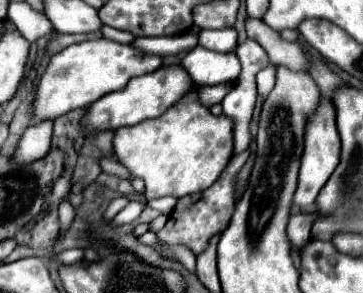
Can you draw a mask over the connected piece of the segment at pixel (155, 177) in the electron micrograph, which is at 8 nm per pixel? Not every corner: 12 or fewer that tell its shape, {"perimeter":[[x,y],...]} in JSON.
{"perimeter":[[195,89],[161,117],[121,127],[115,157],[145,197],[217,181],[233,121]]}

